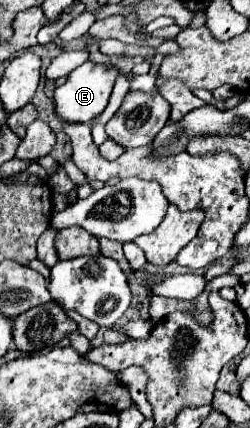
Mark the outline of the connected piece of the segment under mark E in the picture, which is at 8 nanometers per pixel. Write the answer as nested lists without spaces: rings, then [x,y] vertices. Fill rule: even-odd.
[[[86,61],[82,67],[74,69],[68,75],[68,81],[64,85],[56,87],[56,91],[54,91],[56,115],[60,117],[60,121],[64,121],[64,123],[88,123],[94,117],[98,117],[108,105],[108,99],[110,99],[110,93],[112,93],[112,87],[114,87],[114,81],[118,75],[120,75],[120,71],[116,67],[108,69],[108,67],[96,65],[92,61]]]

